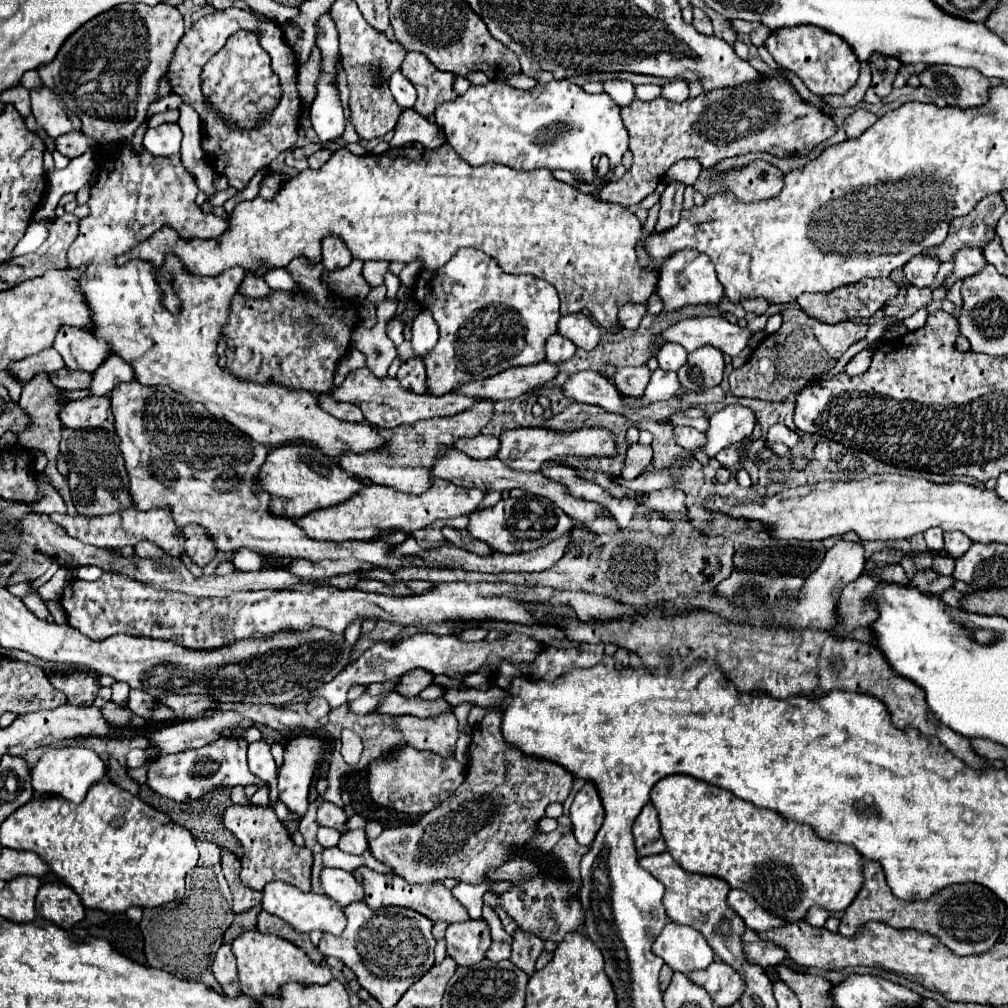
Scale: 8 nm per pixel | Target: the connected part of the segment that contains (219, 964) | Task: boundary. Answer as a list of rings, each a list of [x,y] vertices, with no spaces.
[[[223,944],[213,960],[213,974],[217,982],[223,986],[227,996],[239,996],[239,984],[237,984],[237,968],[235,968],[235,956],[231,952],[229,944]]]

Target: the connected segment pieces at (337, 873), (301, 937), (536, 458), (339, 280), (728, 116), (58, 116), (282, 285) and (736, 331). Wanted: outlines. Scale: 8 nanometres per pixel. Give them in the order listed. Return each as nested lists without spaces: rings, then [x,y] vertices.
[[[323,868],[321,870],[321,888],[323,892],[333,898],[339,906],[347,906],[355,900],[363,898],[363,888],[357,884],[351,872],[339,868]]]
[[[261,912],[261,914],[259,914],[259,920],[257,920],[257,930],[263,932],[263,934],[275,934],[275,936],[285,938],[285,940],[289,940],[291,944],[299,946],[301,950],[307,952],[307,956],[313,960],[313,964],[321,964],[321,962],[323,962],[323,954],[311,944],[309,936],[297,932],[291,924],[279,920],[277,916],[271,916],[271,914],[267,914],[267,912]]]
[[[515,428],[501,436],[497,458],[513,470],[541,470],[543,460],[561,460],[567,456],[613,456],[615,438],[603,428],[583,428],[577,432],[551,432],[543,428]]]
[[[355,260],[347,268],[327,272],[327,284],[333,286],[333,290],[339,296],[345,296],[345,298],[355,300],[355,296],[359,294],[361,300],[365,300],[365,296],[369,294],[371,288],[369,288],[369,284],[365,284],[365,280],[361,276],[361,268],[363,268],[363,262],[361,260]]]
[[[765,76],[761,84],[717,90],[709,96],[701,94],[681,104],[663,96],[657,96],[651,102],[633,100],[633,104],[623,108],[621,116],[629,132],[633,166],[619,182],[603,187],[600,197],[605,202],[623,206],[639,204],[653,194],[669,166],[683,158],[697,158],[703,168],[709,168],[721,158],[747,152],[769,152],[773,156],[787,156],[791,152],[809,154],[813,146],[825,142],[837,130],[831,116],[805,104],[789,84],[771,76]]]
[[[45,86],[31,90],[31,108],[39,126],[43,126],[51,138],[81,128],[79,116],[65,108],[61,98],[55,92],[49,92]]]
[[[265,266],[263,268],[263,278],[269,284],[269,288],[273,288],[273,290],[277,290],[277,288],[279,290],[293,290],[295,288],[293,280],[287,276],[287,272],[283,268],[269,268],[269,266]]]
[[[695,318],[695,320],[681,320],[679,324],[665,330],[661,336],[667,342],[681,344],[689,352],[705,344],[711,344],[719,348],[723,354],[729,354],[733,358],[741,354],[753,332],[737,324],[731,324],[725,318],[701,318],[701,320]]]

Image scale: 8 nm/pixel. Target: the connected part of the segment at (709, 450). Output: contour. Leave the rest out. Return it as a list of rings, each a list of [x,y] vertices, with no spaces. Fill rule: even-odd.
[[[729,404],[709,418],[709,428],[703,432],[707,442],[703,452],[713,458],[719,450],[749,438],[755,426],[755,414],[751,408],[741,404]]]

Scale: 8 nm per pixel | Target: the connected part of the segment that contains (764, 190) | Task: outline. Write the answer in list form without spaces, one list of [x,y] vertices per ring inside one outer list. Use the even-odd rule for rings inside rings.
[[[753,160],[747,166],[717,174],[717,180],[741,202],[757,202],[777,196],[783,188],[783,172],[765,160]]]

